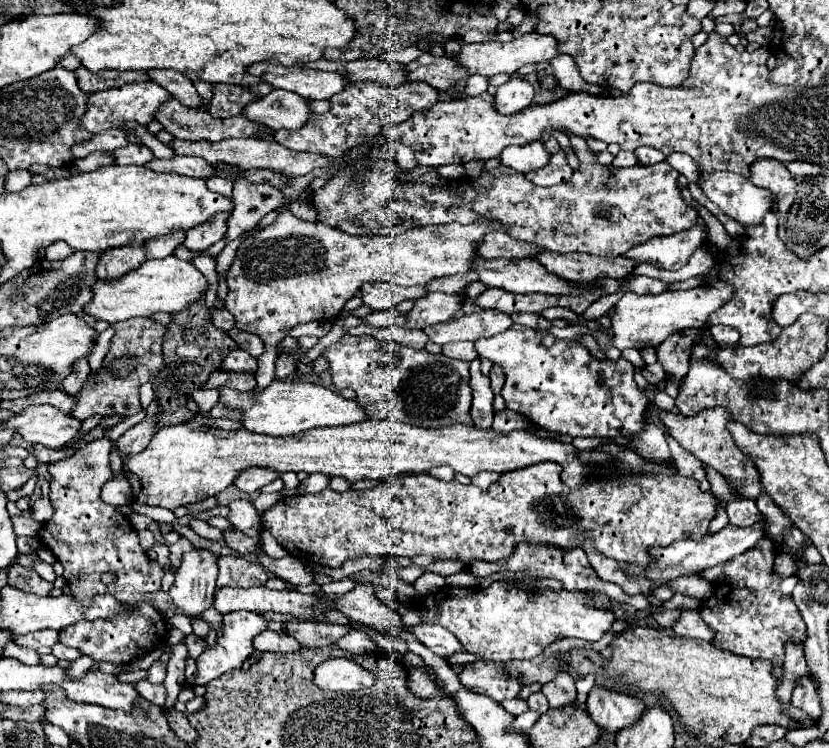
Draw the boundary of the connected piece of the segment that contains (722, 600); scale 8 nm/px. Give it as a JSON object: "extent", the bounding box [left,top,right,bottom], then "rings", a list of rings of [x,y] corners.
{"extent":[700,538,806,673],"rings":[[[762,538],[745,553],[745,558],[734,558],[726,563],[724,579],[729,589],[718,589],[714,593],[717,603],[704,603],[700,617],[706,625],[716,631],[714,647],[730,651],[736,655],[766,659],[772,663],[774,673],[782,669],[784,645],[788,641],[802,645],[806,641],[806,625],[798,607],[792,601],[792,595],[780,591],[780,579],[774,577],[774,544],[768,538]]]}

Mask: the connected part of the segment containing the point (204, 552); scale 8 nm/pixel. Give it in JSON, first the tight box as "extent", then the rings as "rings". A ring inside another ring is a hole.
{"extent":[168,549,218,617],"rings":[[[192,549],[190,553],[184,555],[180,569],[176,571],[176,581],[174,587],[168,591],[176,607],[184,609],[190,617],[200,615],[204,609],[212,607],[214,603],[214,587],[216,587],[216,577],[218,577],[218,555],[208,551],[208,549]]]}

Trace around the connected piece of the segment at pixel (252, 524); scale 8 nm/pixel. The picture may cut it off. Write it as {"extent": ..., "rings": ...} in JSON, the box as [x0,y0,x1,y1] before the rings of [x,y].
{"extent":[228,501,260,539],"rings":[[[236,501],[230,503],[228,507],[230,507],[228,521],[248,537],[260,539],[260,517],[256,515],[254,505],[250,501]]]}

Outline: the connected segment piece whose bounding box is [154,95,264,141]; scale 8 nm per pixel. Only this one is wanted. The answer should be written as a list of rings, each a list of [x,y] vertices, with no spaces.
[[[172,95],[166,103],[160,105],[154,117],[170,135],[186,141],[222,141],[228,137],[252,137],[260,129],[264,129],[262,125],[248,121],[246,117],[230,117],[230,121],[218,121],[210,117],[208,111],[184,107]]]

